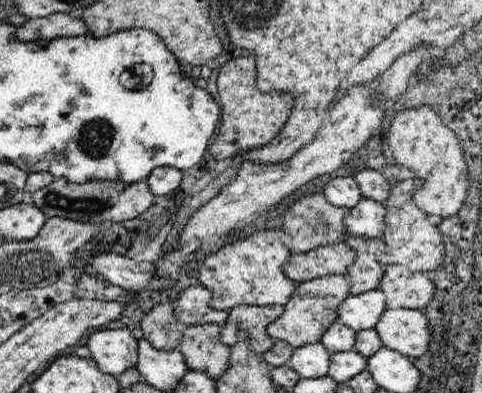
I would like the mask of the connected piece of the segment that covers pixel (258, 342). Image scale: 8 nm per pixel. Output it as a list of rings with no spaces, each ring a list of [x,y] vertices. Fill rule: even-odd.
[[[239,305],[228,310],[229,318],[222,326],[221,342],[233,346],[239,340],[239,330],[247,334],[249,348],[259,354],[273,348],[274,339],[269,336],[268,326],[283,314],[281,305],[249,306]]]

